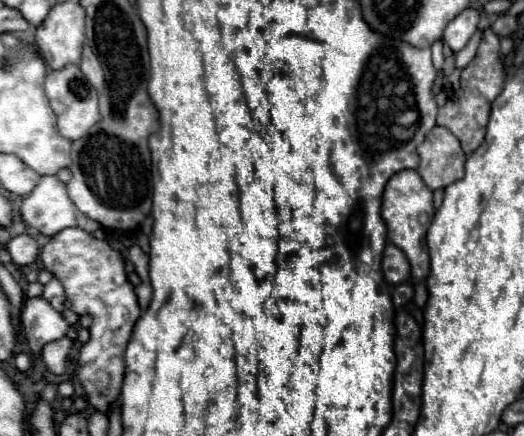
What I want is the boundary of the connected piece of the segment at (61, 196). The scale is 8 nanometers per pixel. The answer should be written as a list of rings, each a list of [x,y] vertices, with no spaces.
[[[41,177],[39,185],[27,197],[23,197],[21,217],[23,217],[27,227],[33,227],[41,235],[47,235],[47,237],[53,237],[67,227],[79,227],[79,229],[89,231],[89,233],[101,227],[97,221],[93,221],[87,215],[81,215],[81,211],[77,211],[77,207],[73,205],[73,201],[67,195],[65,183],[59,177]]]

